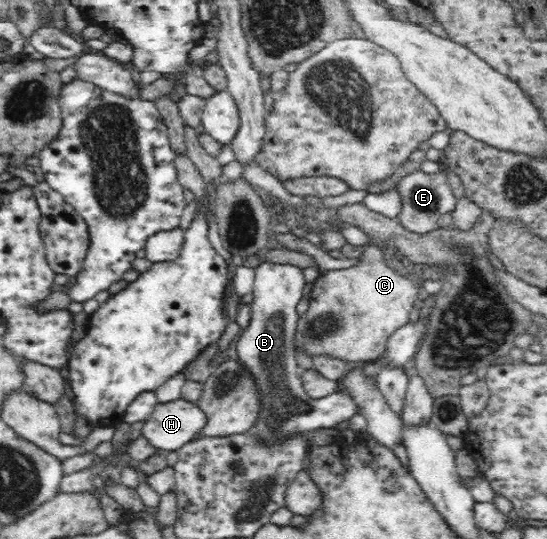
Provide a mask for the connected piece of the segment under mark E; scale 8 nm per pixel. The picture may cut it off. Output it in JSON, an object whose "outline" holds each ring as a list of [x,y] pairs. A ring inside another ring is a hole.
{"outline":[[[421,170],[406,175],[395,187],[402,197],[402,212],[398,221],[412,233],[425,234],[438,229],[437,222],[443,214],[452,213],[456,208],[457,198],[453,196],[451,186],[447,184],[445,173],[427,174]]]}

